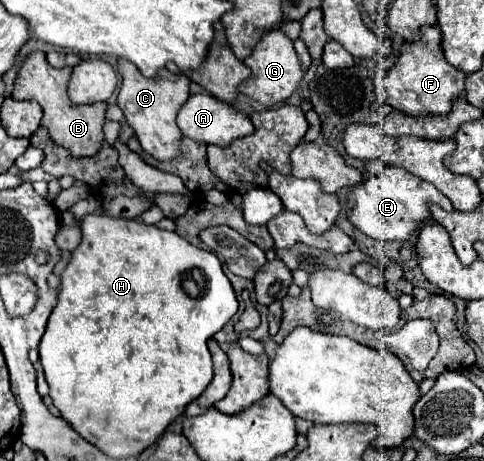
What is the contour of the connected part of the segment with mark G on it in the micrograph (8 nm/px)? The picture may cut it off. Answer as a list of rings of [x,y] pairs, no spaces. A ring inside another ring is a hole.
[[[270,30],[266,32],[258,46],[252,50],[252,54],[244,60],[244,64],[250,68],[252,76],[240,84],[240,92],[260,104],[264,104],[266,108],[272,108],[274,104],[280,104],[284,100],[290,98],[290,94],[294,94],[304,78],[304,72],[300,68],[300,60],[298,54],[294,50],[292,40],[282,34],[280,30]]]

